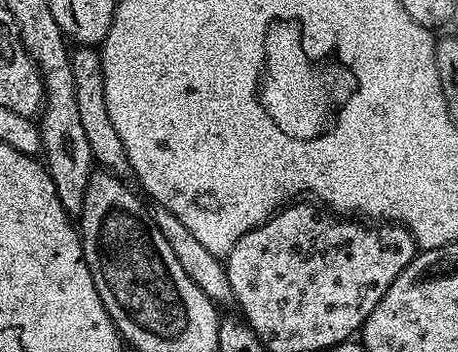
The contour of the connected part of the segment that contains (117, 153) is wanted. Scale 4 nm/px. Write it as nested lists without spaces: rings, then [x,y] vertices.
[[[91,46],[76,47],[71,52],[71,69],[73,70],[73,90],[77,90],[77,111],[81,113],[81,126],[85,129],[85,138],[89,138],[95,164],[102,171],[110,172],[112,176],[130,177],[133,169],[129,162],[129,154],[125,150],[125,142],[121,142],[121,134],[113,130],[111,111],[105,106],[102,55]]]

